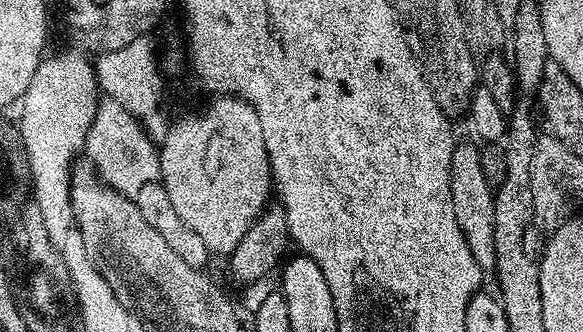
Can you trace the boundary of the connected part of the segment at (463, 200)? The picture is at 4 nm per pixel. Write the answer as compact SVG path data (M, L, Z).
M459 140L452 151L450 164L452 211L456 211L456 223L460 223L460 231L464 231L464 239L472 251L472 259L476 259L483 274L490 275L494 273L496 263L494 189L488 183L488 179L484 179L484 167L480 167L481 148L473 140L470 141Z

